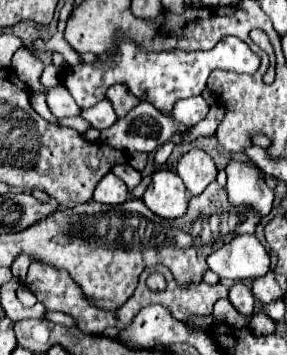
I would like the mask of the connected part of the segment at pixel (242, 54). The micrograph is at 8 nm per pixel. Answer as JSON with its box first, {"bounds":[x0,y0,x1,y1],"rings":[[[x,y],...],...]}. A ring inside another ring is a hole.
{"bounds":[61,33,259,115],"rings":[[[121,33],[115,35],[113,47],[99,55],[97,61],[83,63],[79,61],[75,67],[69,67],[62,71],[61,83],[67,87],[71,97],[81,109],[89,109],[97,105],[103,97],[105,91],[115,85],[123,83],[129,87],[129,91],[139,99],[139,101],[151,101],[161,113],[171,115],[175,101],[195,97],[199,95],[205,85],[207,77],[213,69],[233,69],[237,73],[255,73],[259,67],[259,57],[251,53],[251,49],[237,37],[224,37],[217,43],[215,49],[211,51],[145,51],[135,43],[131,37],[123,37]]]}

